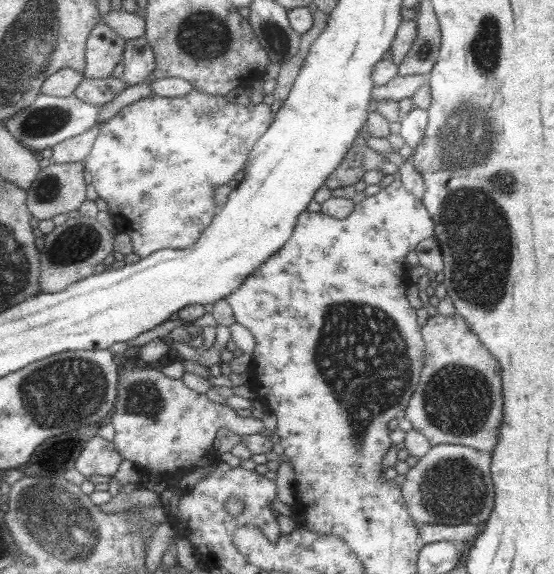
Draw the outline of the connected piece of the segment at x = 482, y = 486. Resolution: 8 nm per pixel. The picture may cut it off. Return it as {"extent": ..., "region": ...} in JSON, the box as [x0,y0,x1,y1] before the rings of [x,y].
{"extent":[402,443,495,525],"region":[[[444,443],[432,446],[405,475],[402,495],[409,506],[409,514],[417,524],[460,525],[486,521],[495,502],[491,461],[490,453],[472,447]]]}

